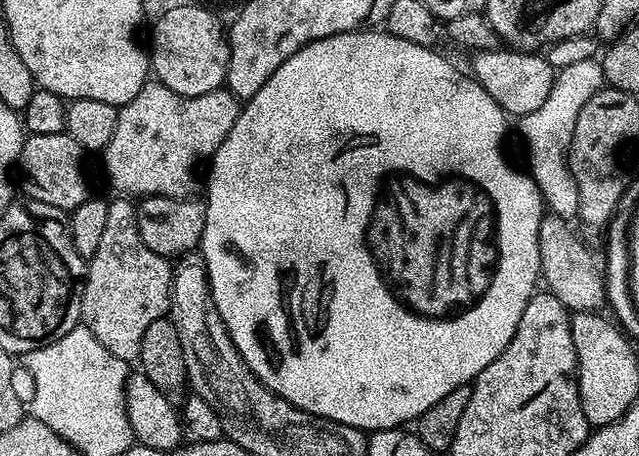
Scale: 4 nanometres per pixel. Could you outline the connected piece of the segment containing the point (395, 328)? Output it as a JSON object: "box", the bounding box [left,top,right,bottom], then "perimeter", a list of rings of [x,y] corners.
{"box":[198,28,546,432],"perimeter":[[[365,28],[365,29],[363,29],[363,30],[351,30],[351,32],[350,32],[350,33],[348,33],[348,34],[335,34],[335,35],[334,35],[334,36],[330,36],[330,37],[329,37],[329,38],[320,38],[320,39],[318,39],[318,40],[317,40],[317,41],[316,41],[316,42],[311,42],[311,43],[310,43],[310,44],[306,44],[306,45],[305,45],[305,46],[304,46],[304,47],[303,47],[303,48],[301,48],[301,49],[300,49],[300,50],[299,50],[299,51],[298,51],[298,52],[294,52],[294,56],[290,56],[290,57],[289,57],[289,58],[287,58],[287,60],[285,60],[285,62],[283,62],[283,63],[282,63],[282,65],[281,65],[281,66],[279,66],[279,67],[278,67],[278,68],[277,68],[277,69],[276,69],[276,71],[275,71],[275,72],[274,72],[274,76],[270,76],[270,80],[266,80],[266,84],[262,84],[262,88],[258,88],[258,92],[257,92],[257,93],[256,93],[256,94],[255,94],[255,95],[254,95],[254,97],[253,97],[253,98],[249,98],[249,99],[247,99],[247,101],[245,101],[245,102],[244,102],[244,103],[243,103],[243,105],[241,105],[241,107],[240,107],[240,115],[239,115],[239,116],[238,116],[238,120],[234,120],[234,128],[230,128],[230,132],[229,132],[229,133],[228,133],[228,135],[227,135],[227,136],[225,136],[225,138],[224,138],[224,139],[223,139],[223,140],[222,140],[222,144],[218,144],[218,148],[217,148],[217,149],[216,149],[216,151],[214,151],[214,152],[213,152],[213,154],[212,154],[212,157],[211,157],[211,159],[210,159],[210,165],[209,165],[209,166],[208,166],[208,167],[207,167],[207,170],[208,170],[208,169],[209,169],[209,170],[208,170],[208,198],[207,198],[207,197],[206,197],[206,201],[205,201],[205,202],[204,202],[204,211],[205,211],[205,212],[206,212],[206,224],[205,224],[205,225],[204,225],[204,231],[203,231],[203,232],[202,232],[202,236],[201,236],[201,237],[200,237],[200,245],[199,245],[199,247],[198,247],[198,250],[199,250],[199,253],[200,253],[200,254],[201,254],[201,255],[202,255],[202,257],[203,257],[203,259],[204,259],[204,264],[205,264],[205,266],[207,266],[207,267],[208,267],[208,283],[209,283],[209,284],[210,284],[210,288],[211,288],[211,289],[212,289],[212,299],[213,299],[213,300],[214,300],[214,304],[215,304],[215,305],[216,305],[216,307],[217,307],[217,308],[218,308],[218,316],[222,316],[222,324],[226,324],[226,332],[230,332],[230,340],[231,340],[231,341],[232,341],[232,343],[233,343],[233,344],[234,344],[234,348],[238,348],[238,352],[239,352],[239,353],[240,353],[240,355],[241,355],[241,356],[242,356],[242,360],[243,360],[243,361],[244,361],[244,363],[246,363],[246,364],[247,364],[247,366],[248,366],[248,367],[249,367],[249,368],[250,368],[250,372],[254,372],[254,376],[255,376],[255,377],[256,377],[256,378],[257,378],[257,379],[258,379],[258,381],[260,381],[260,383],[262,383],[262,385],[263,385],[263,386],[265,386],[265,387],[266,387],[266,388],[270,388],[270,392],[274,392],[274,393],[275,393],[275,394],[276,394],[276,395],[277,395],[277,396],[278,396],[278,397],[279,397],[279,398],[281,398],[281,399],[282,399],[282,400],[286,400],[286,401],[287,401],[287,402],[289,402],[289,403],[290,403],[290,404],[294,404],[294,405],[295,405],[295,406],[297,406],[297,408],[299,408],[299,410],[305,410],[305,411],[306,411],[306,412],[310,412],[310,413],[311,413],[311,414],[313,414],[313,415],[314,415],[314,416],[318,416],[318,417],[319,417],[319,418],[325,418],[325,419],[326,419],[326,420],[334,420],[334,421],[335,421],[335,422],[337,422],[337,423],[338,423],[338,424],[346,424],[346,425],[347,425],[347,426],[349,426],[349,427],[350,427],[350,428],[358,428],[358,429],[359,429],[359,430],[362,430],[362,431],[365,431],[365,432],[371,432],[371,431],[374,431],[374,430],[395,430],[395,429],[397,429],[397,428],[400,428],[400,427],[403,427],[403,425],[402,425],[402,424],[403,424],[403,422],[408,422],[408,424],[412,424],[412,423],[415,423],[415,421],[416,421],[416,419],[418,419],[418,418],[420,418],[420,417],[421,417],[421,416],[422,416],[422,412],[426,412],[426,408],[430,408],[430,404],[438,404],[438,400],[442,400],[442,396],[446,396],[446,392],[454,392],[454,388],[458,388],[458,387],[459,387],[459,386],[467,386],[467,385],[469,385],[469,384],[471,384],[471,383],[473,383],[473,382],[475,382],[475,380],[476,380],[476,377],[477,377],[477,376],[479,376],[479,375],[480,375],[480,373],[482,373],[482,371],[483,371],[483,370],[485,370],[485,369],[486,369],[486,367],[487,367],[487,366],[489,366],[489,365],[490,365],[490,364],[491,364],[491,362],[493,362],[493,361],[494,361],[494,359],[495,359],[495,358],[497,358],[497,357],[498,357],[498,356],[499,356],[499,355],[500,355],[500,353],[501,353],[501,352],[502,352],[502,351],[503,351],[503,350],[504,350],[504,349],[505,349],[505,348],[506,348],[506,344],[510,344],[510,340],[511,340],[511,339],[512,339],[512,337],[513,337],[513,336],[514,336],[514,332],[515,332],[515,331],[516,331],[516,329],[517,329],[517,328],[518,328],[518,320],[522,320],[522,312],[526,312],[526,304],[527,304],[527,303],[528,303],[528,302],[529,302],[529,300],[531,300],[531,299],[532,299],[532,295],[533,295],[533,294],[535,294],[535,293],[537,293],[537,290],[538,290],[538,283],[539,283],[539,282],[540,282],[540,281],[541,281],[541,277],[540,277],[540,253],[539,253],[539,252],[538,252],[538,228],[539,228],[539,227],[540,227],[540,221],[542,221],[542,220],[543,220],[543,218],[544,218],[544,215],[545,215],[545,213],[546,213],[546,207],[545,207],[545,204],[544,204],[544,199],[543,199],[543,198],[541,198],[541,196],[540,196],[540,190],[539,190],[539,189],[538,189],[538,187],[536,187],[536,182],[535,182],[535,181],[534,181],[534,180],[533,180],[533,179],[532,179],[532,176],[531,176],[531,174],[529,174],[529,173],[527,173],[527,172],[525,172],[525,171],[524,171],[524,170],[523,170],[523,169],[520,169],[520,170],[521,170],[521,171],[520,171],[520,170],[515,170],[515,168],[514,168],[514,167],[512,167],[512,166],[511,166],[511,164],[510,164],[510,163],[508,163],[508,162],[507,162],[507,160],[506,160],[506,159],[504,159],[504,150],[503,150],[503,148],[502,148],[502,147],[500,147],[500,145],[502,145],[502,144],[503,144],[503,142],[504,142],[504,133],[506,133],[506,132],[507,132],[507,130],[508,130],[508,122],[510,122],[510,118],[509,118],[509,115],[507,115],[507,114],[505,114],[505,112],[504,112],[504,110],[503,110],[503,109],[502,109],[502,107],[500,107],[500,106],[499,106],[499,104],[497,104],[497,103],[496,103],[496,101],[495,101],[495,100],[494,100],[494,96],[490,96],[490,92],[486,92],[486,88],[482,88],[482,84],[478,84],[478,83],[477,83],[477,82],[476,82],[476,80],[475,80],[475,78],[473,78],[473,77],[472,77],[472,75],[471,75],[471,73],[468,73],[468,72],[465,72],[465,71],[464,71],[464,74],[463,74],[463,72],[462,72],[462,71],[460,71],[460,70],[459,70],[459,68],[458,68],[458,67],[456,67],[456,66],[455,66],[455,64],[454,64],[454,63],[452,63],[452,62],[447,62],[447,60],[446,60],[446,59],[444,59],[444,58],[443,58],[443,56],[442,56],[442,55],[440,55],[440,54],[439,54],[439,52],[438,52],[438,51],[439,51],[439,49],[436,49],[436,48],[433,48],[433,47],[430,47],[430,46],[419,46],[419,45],[418,45],[418,44],[414,44],[414,43],[413,43],[413,42],[411,42],[411,41],[410,41],[410,40],[402,40],[402,39],[401,39],[401,38],[399,38],[399,37],[398,37],[398,36],[394,36],[394,35],[393,35],[393,34],[389,34],[389,33],[387,33],[387,32],[381,32],[381,34],[379,34],[379,33],[380,33],[380,32],[381,32],[381,31],[380,31],[380,30],[379,30],[379,29],[376,29],[376,28]]]}

